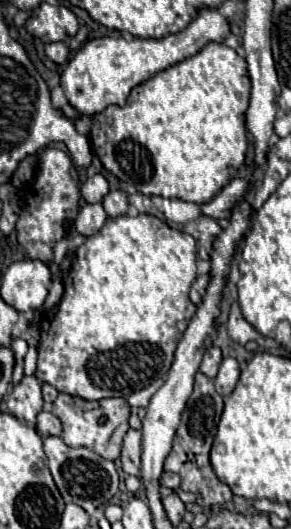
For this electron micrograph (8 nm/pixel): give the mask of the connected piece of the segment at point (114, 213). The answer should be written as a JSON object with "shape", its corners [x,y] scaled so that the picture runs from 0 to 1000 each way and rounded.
{"shape":[[[371,363],[351,378],[351,389],[371,405],[371,412],[405,412],[405,408],[426,408],[433,397],[440,397],[440,371],[433,363]]]}

